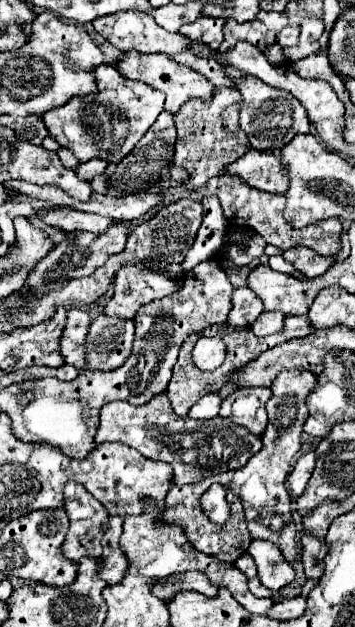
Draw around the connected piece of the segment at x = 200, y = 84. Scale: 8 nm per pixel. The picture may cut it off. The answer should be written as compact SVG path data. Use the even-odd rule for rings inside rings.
M130 50L122 56L122 60L116 64L116 68L120 70L122 76L126 76L130 80L140 80L156 90L162 90L166 94L164 108L170 114L176 114L180 110L180 106L184 106L190 100L208 100L214 94L214 86L212 86L212 82L208 82L208 78L204 78L196 70L190 70L188 66L174 62L166 54L140 54L136 50Z

